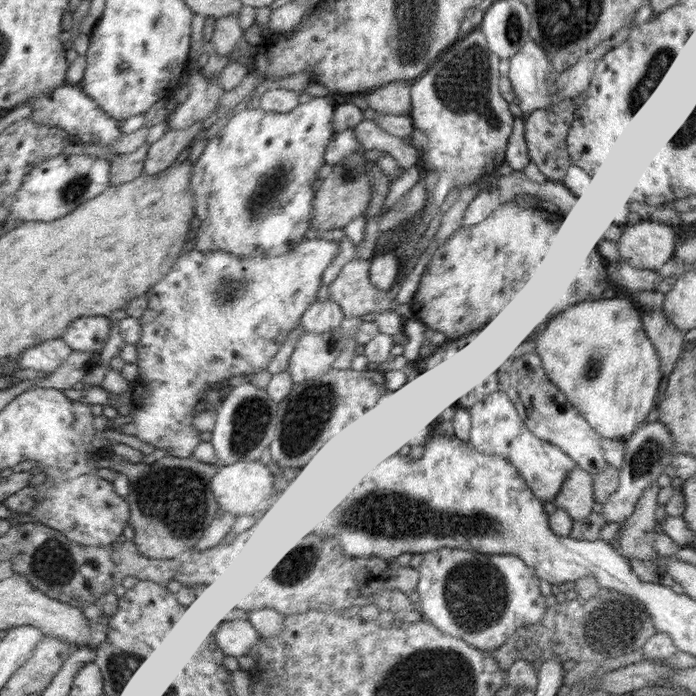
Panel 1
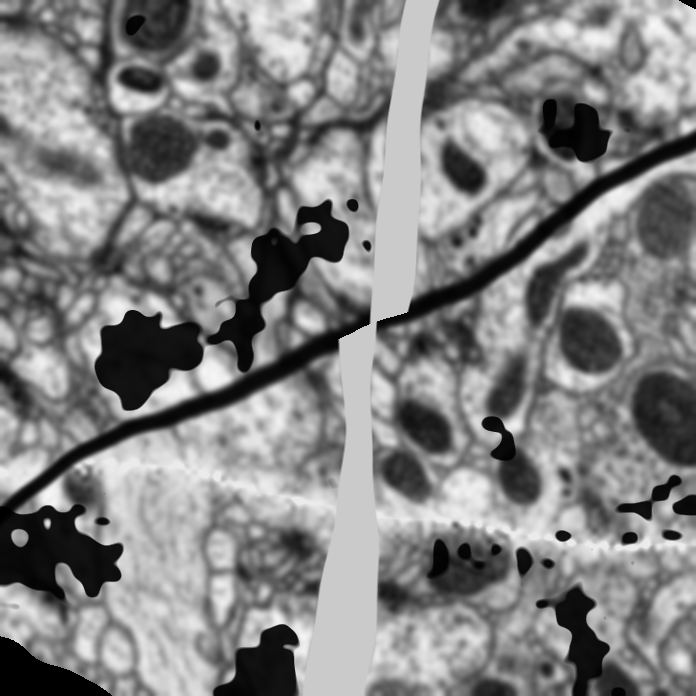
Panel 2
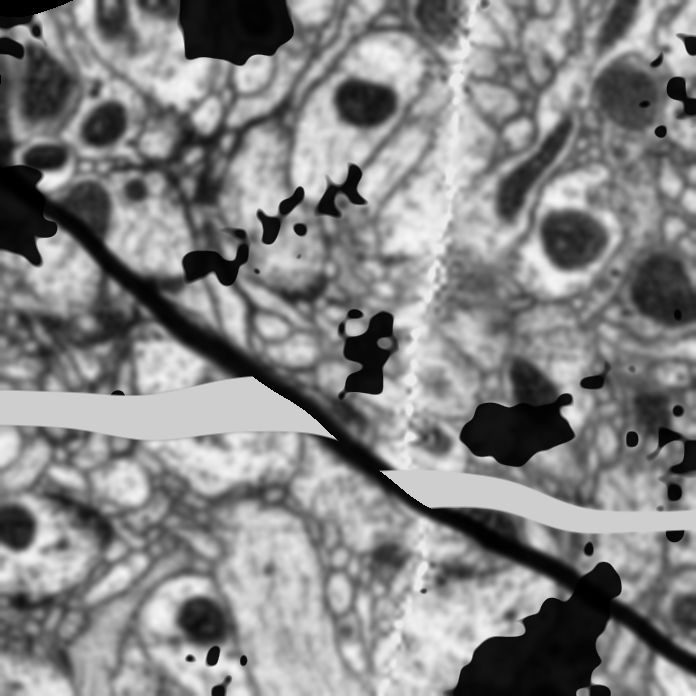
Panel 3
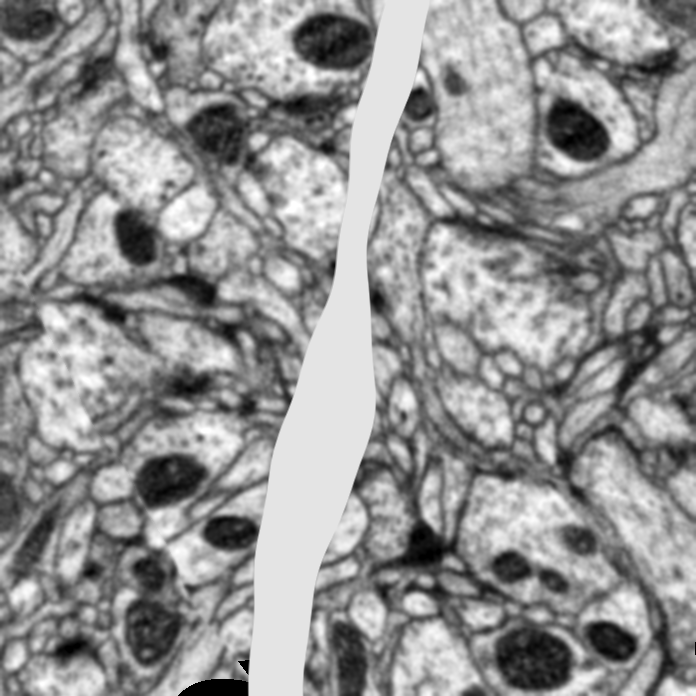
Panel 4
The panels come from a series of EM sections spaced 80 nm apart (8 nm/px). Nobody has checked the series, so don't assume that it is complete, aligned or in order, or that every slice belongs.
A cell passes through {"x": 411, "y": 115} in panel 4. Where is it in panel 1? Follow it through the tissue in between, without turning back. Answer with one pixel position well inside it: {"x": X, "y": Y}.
{"x": 44, "y": 358}

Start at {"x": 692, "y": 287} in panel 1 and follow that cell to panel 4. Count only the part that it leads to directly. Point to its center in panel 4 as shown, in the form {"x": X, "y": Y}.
{"x": 239, "y": 633}

